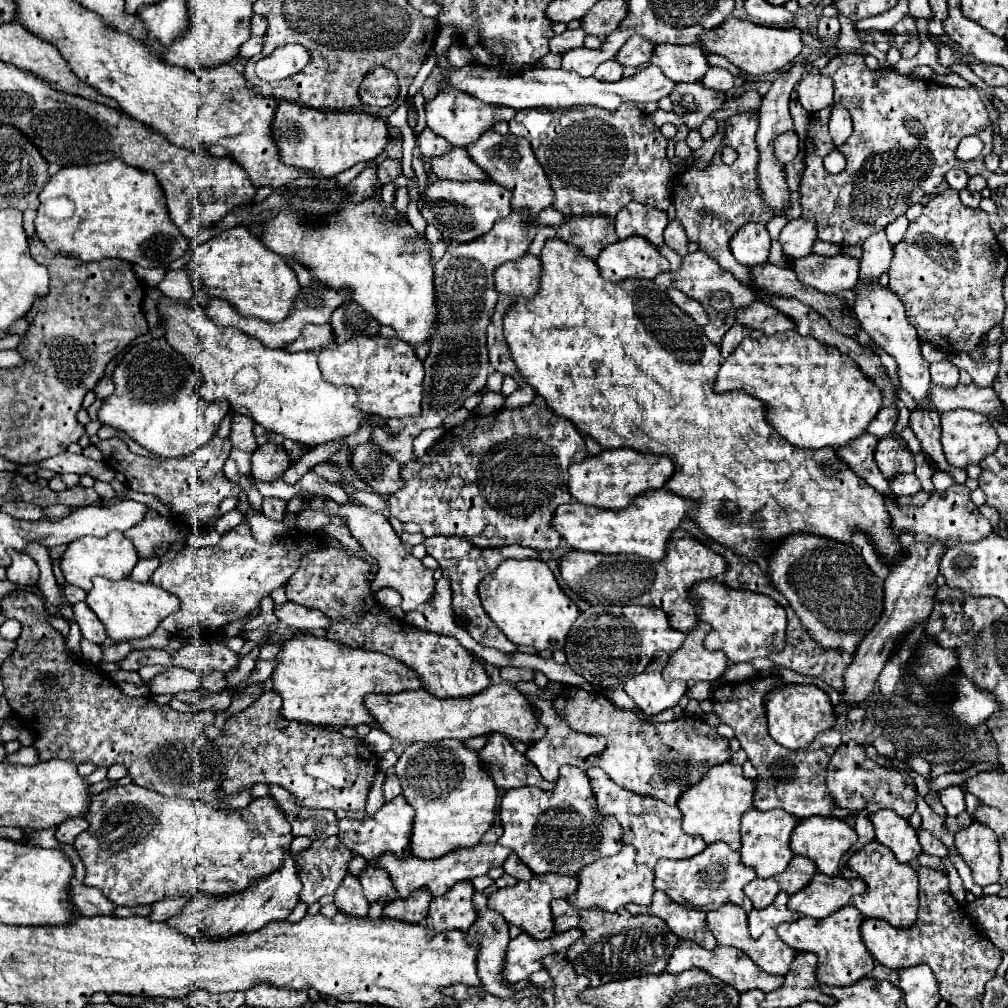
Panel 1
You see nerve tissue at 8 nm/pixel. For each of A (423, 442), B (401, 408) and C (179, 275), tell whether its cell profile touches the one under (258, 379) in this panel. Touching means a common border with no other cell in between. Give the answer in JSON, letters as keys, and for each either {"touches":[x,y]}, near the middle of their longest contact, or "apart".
{"A":"apart","B":{"touches":[347,385]},"C":{"touches":[174,298]}}

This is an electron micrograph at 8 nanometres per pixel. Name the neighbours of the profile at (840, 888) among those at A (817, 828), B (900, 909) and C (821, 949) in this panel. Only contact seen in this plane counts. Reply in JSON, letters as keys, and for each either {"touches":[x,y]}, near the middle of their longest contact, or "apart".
{"A":{"touches":[826,874]},"B":{"touches":[861,893]},"C":{"touches":[827,915]}}

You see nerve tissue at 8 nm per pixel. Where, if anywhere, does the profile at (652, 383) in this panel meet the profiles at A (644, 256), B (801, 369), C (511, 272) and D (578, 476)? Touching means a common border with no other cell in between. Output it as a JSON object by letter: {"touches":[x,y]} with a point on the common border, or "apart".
{"A":{"touches":[618,281]},"B":{"touches":[765,413]},"C":{"touches":[539,282]},"D":{"touches":[648,453]}}

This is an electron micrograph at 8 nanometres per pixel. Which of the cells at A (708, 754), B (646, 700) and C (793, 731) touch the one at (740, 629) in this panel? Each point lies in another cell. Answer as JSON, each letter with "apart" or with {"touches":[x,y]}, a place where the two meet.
{"A":"apart","B":"apart","C":"apart"}

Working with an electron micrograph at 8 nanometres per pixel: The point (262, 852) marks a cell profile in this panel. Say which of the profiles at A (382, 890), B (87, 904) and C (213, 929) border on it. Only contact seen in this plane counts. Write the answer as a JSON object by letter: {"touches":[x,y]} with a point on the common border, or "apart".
{"A":"apart","B":{"touches":[97,888]},"C":{"touches":[244,888]}}

